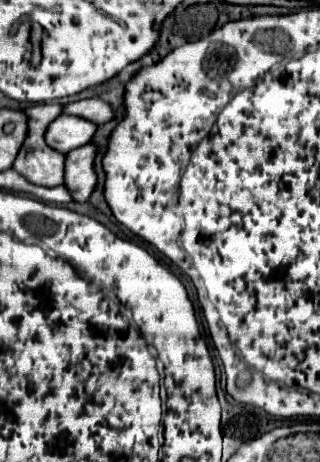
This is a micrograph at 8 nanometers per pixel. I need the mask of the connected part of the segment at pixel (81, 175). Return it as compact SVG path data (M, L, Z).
M84 144L66 154L64 186L68 188L74 202L86 202L96 186L96 174L94 174L92 164L94 164L92 144Z

